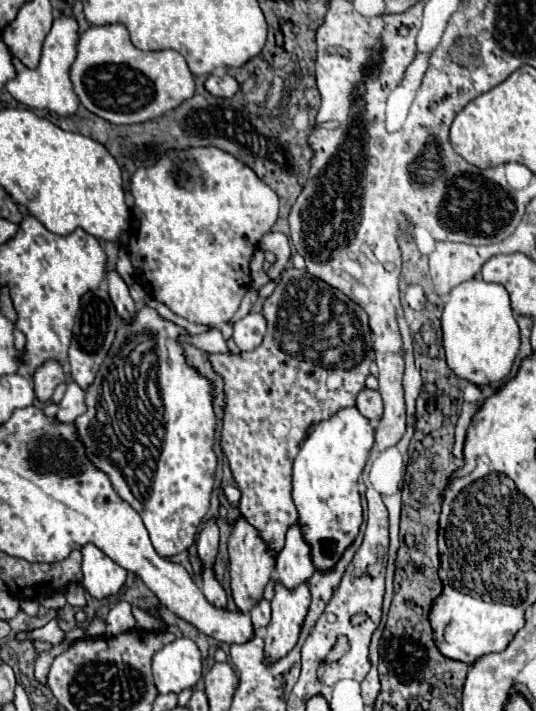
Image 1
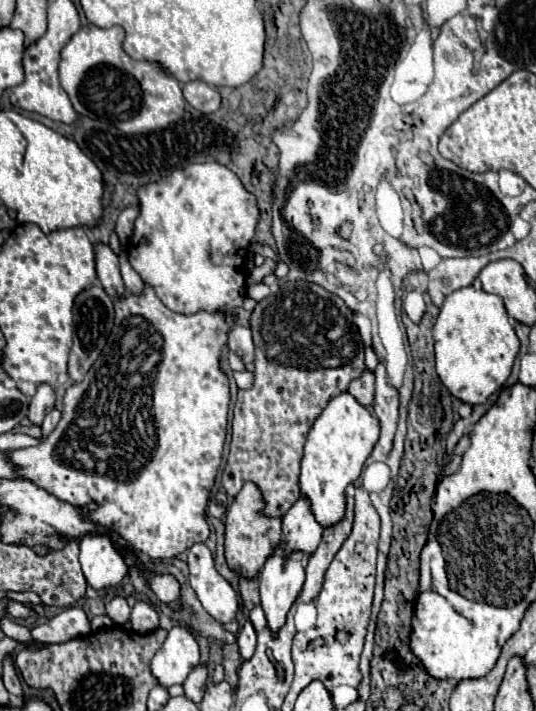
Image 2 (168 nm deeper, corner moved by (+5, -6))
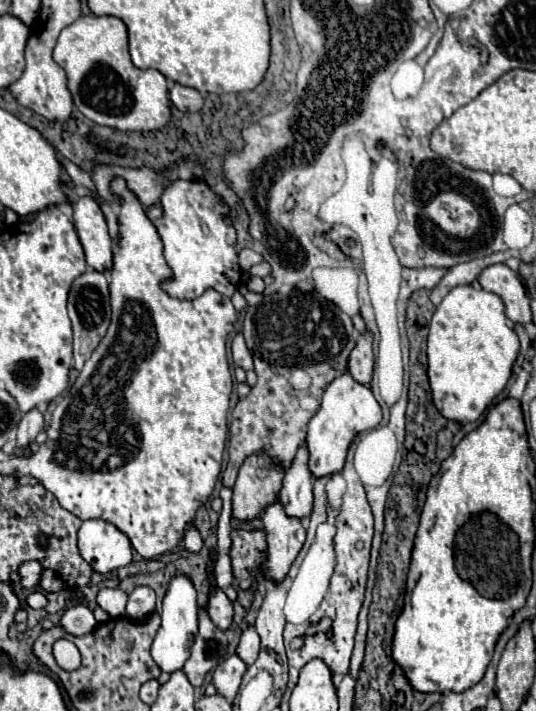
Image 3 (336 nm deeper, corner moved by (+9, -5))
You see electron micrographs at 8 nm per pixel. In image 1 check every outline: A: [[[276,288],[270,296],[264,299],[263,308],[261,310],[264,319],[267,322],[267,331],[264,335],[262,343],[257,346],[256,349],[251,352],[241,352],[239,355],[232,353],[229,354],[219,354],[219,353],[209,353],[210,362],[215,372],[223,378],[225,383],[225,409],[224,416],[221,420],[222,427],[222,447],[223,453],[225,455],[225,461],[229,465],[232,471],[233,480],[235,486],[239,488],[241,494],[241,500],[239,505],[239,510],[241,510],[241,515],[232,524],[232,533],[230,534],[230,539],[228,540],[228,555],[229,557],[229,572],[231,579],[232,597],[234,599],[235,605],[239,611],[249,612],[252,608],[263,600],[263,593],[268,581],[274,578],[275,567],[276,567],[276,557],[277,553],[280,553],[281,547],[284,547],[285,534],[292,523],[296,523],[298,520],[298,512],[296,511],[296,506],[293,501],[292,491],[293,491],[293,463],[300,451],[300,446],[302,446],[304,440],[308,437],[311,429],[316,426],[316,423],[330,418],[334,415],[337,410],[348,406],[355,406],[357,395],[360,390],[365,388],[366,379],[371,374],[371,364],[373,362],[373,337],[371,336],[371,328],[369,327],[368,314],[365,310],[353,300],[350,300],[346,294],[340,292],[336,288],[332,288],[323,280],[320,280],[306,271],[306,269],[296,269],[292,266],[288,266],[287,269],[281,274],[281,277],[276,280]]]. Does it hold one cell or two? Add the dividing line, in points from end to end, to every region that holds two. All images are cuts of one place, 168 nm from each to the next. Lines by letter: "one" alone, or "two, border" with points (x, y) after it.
A: two, border (240, 515), (243, 515), (259, 531), (263, 540), (276, 553)

